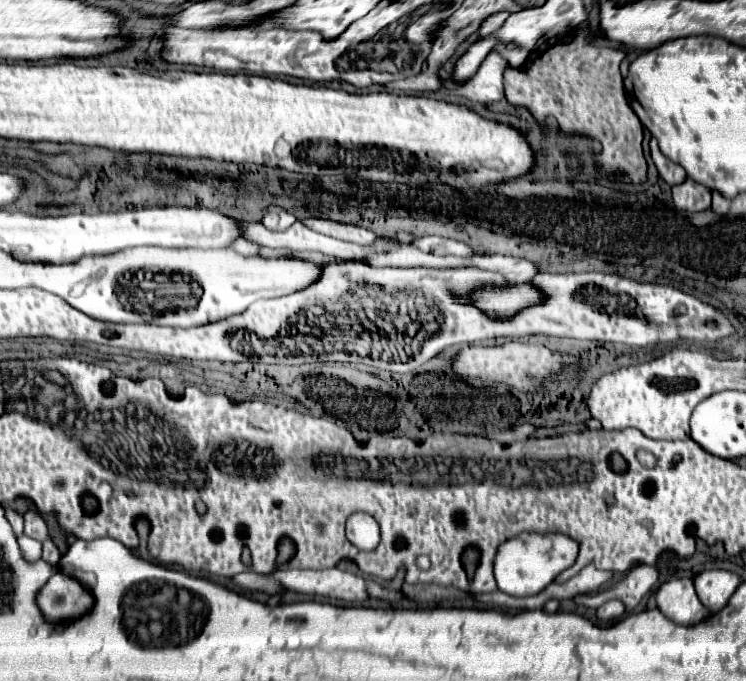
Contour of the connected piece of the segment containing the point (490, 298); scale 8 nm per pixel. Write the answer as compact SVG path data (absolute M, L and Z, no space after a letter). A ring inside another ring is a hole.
M509 285L501 289L479 289L473 293L475 303L491 317L509 317L515 311L539 303L541 293L531 285Z

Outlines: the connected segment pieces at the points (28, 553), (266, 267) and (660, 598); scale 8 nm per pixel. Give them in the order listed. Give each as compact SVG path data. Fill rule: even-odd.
M27 535L19 537L19 545L21 545L21 551L23 551L23 555L25 555L27 561L35 561L35 559L42 557L42 545L39 545L33 539L29 539Z
M237 239L218 251L135 247L111 255L83 257L65 265L31 263L31 269L35 269L31 287L55 293L75 309L99 321L195 327L243 313L257 299L273 299L299 291L317 281L321 275L319 263L283 257L263 259L259 255L260 249L259 245ZM137 271L167 275L167 281L175 283L167 287L147 287L135 281Z
M687 577L663 583L657 591L657 605L665 617L679 625L695 625L713 615L701 605L693 589L693 581Z

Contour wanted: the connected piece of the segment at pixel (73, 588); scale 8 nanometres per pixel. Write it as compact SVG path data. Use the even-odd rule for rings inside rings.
M53 577L37 595L37 605L51 623L73 621L93 607L93 595L71 577Z

